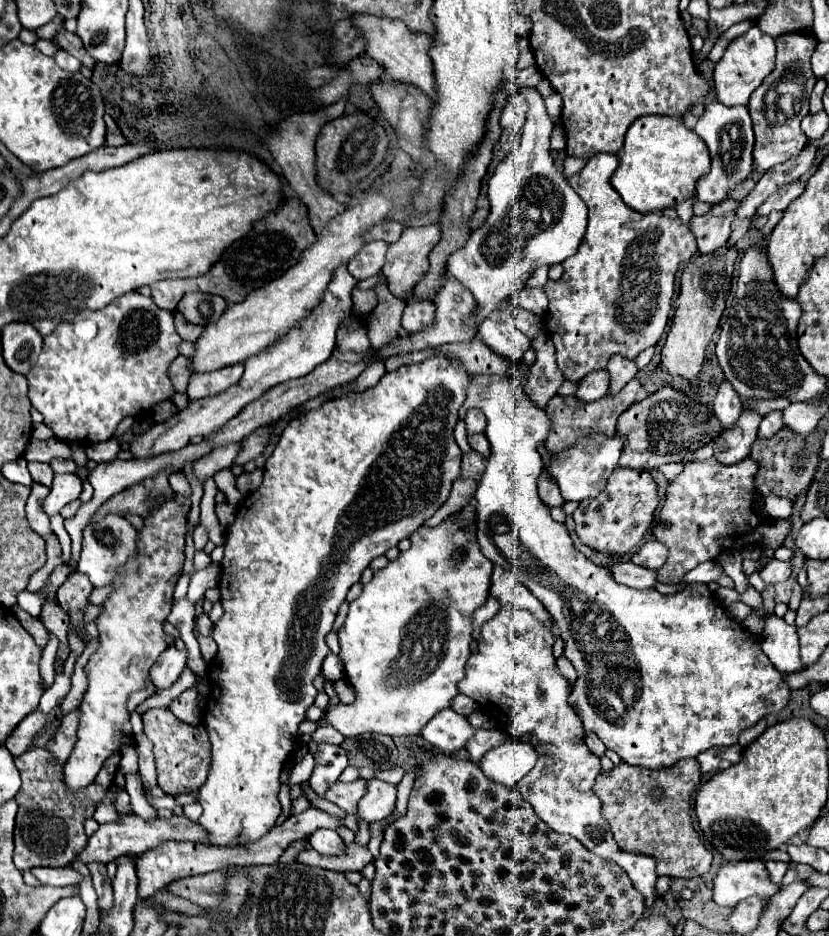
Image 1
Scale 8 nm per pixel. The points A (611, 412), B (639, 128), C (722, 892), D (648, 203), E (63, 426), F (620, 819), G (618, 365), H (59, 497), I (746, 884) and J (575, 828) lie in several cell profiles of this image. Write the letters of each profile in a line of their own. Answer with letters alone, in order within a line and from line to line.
A
B D
C I
E
F
G
H
J

